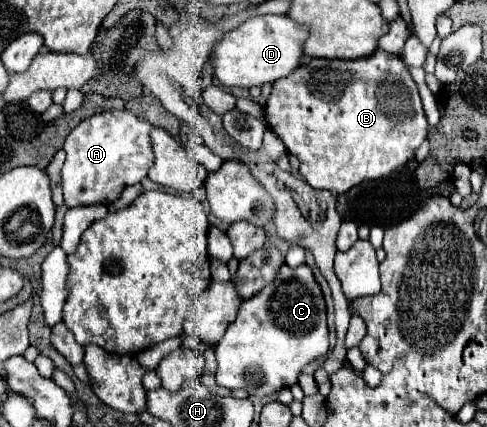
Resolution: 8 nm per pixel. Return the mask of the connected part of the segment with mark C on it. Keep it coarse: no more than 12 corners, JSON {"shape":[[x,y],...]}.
{"shape":[[283,264],[215,344],[219,386],[273,396],[327,350],[311,268]]}

